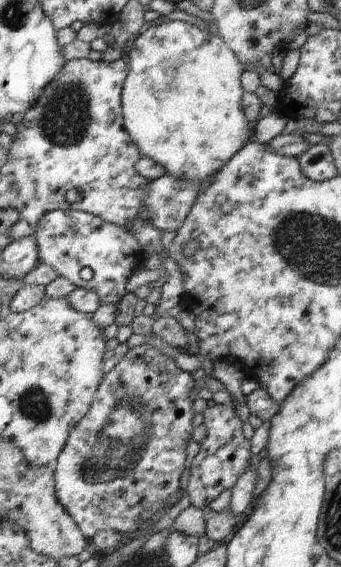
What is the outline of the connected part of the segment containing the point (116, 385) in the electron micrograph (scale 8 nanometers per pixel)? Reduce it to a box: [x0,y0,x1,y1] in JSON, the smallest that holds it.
[56,345,200,541]

